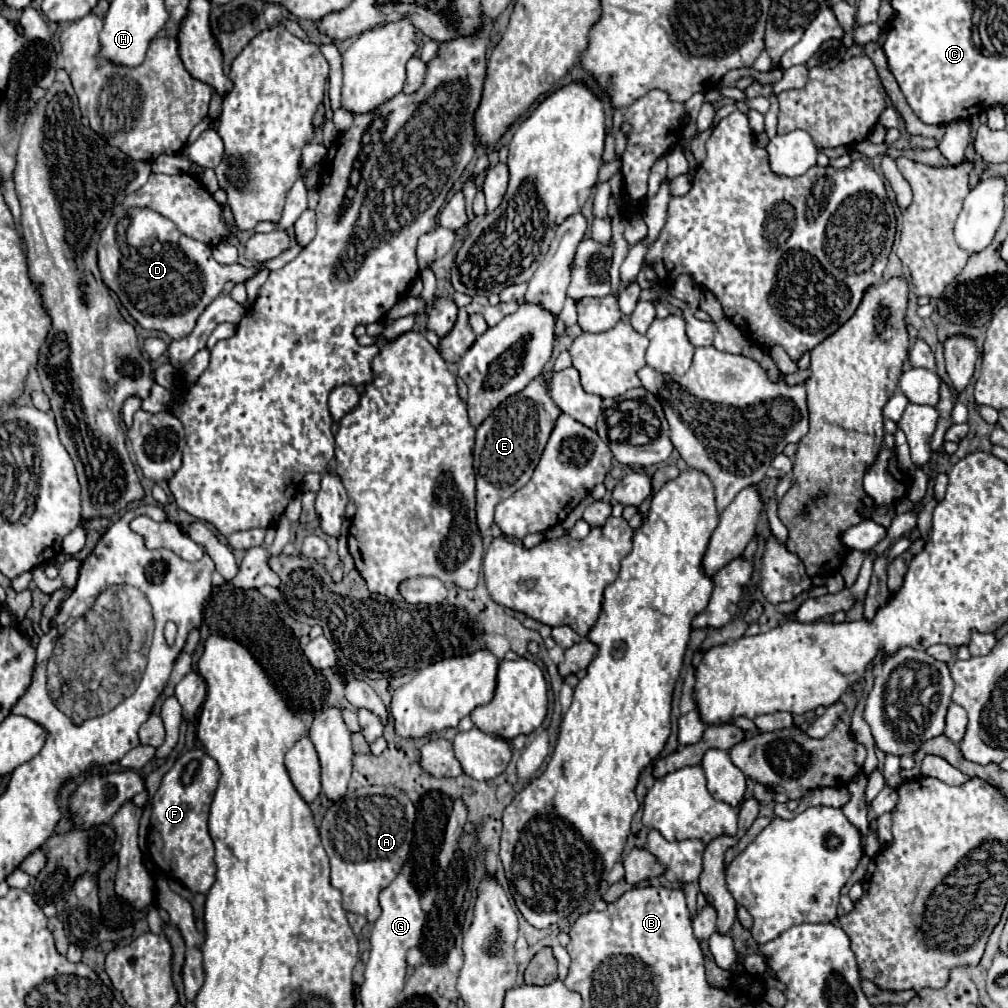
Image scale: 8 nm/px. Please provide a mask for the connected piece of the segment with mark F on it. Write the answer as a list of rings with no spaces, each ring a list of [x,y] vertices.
[[[189,750],[163,776],[163,782],[153,796],[149,854],[167,874],[177,878],[191,892],[201,894],[207,894],[207,890],[213,886],[217,872],[213,862],[213,840],[207,830],[207,818],[219,776],[219,766],[207,752]]]

